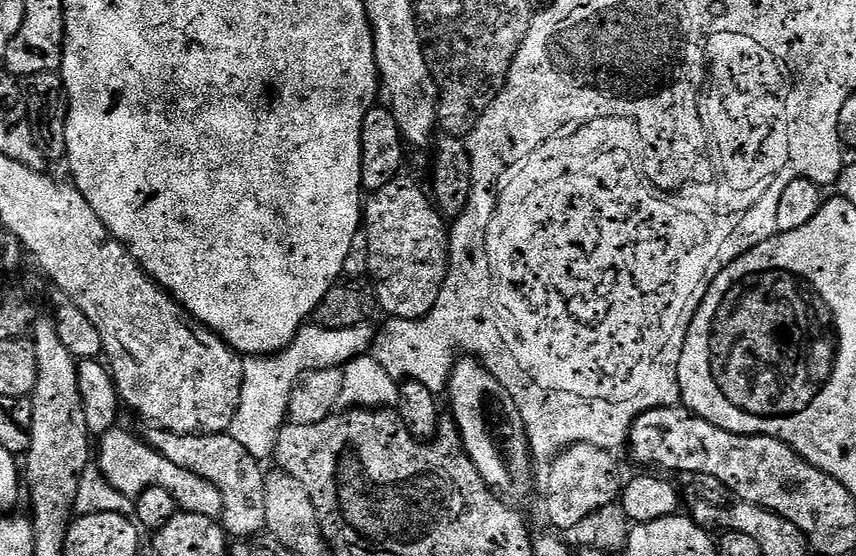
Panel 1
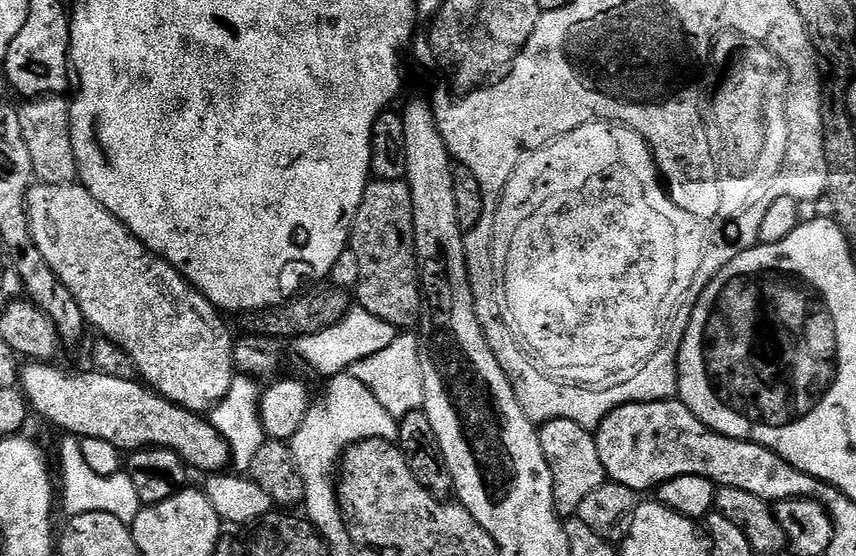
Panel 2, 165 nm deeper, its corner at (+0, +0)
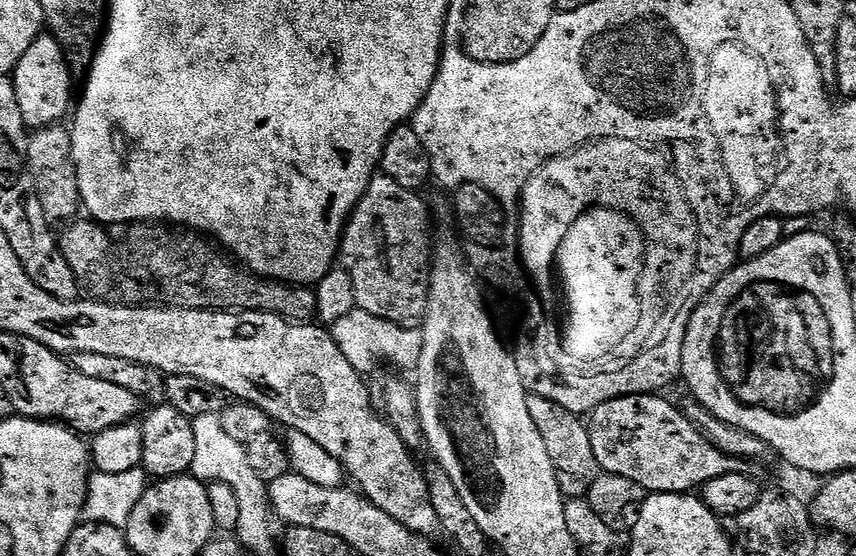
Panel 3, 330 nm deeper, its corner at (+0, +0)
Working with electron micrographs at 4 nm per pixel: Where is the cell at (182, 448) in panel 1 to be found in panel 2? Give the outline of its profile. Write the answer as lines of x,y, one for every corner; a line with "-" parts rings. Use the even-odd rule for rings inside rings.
28,362
23,365
22,371
18,377
19,387
22,389
25,396
27,396
31,411
36,412
44,420
49,420
56,428
61,428
61,433
74,436
77,438
86,439
102,439
104,442
110,442
111,446
123,450
125,453
131,454
133,452
139,452
140,449
148,448
167,448
173,451
174,454
181,457
185,464
188,465
189,469
196,470
196,468
201,468
204,474
220,474
225,471
224,468
233,463
234,448
230,443
229,437
225,435
223,431
220,432
215,428
214,425
208,421
201,413
191,412
186,410
182,406
177,404
172,404
167,400
166,397
158,395
152,388
149,388
147,384
141,382
139,379
127,380
126,378
110,378
110,374
102,374
95,370
87,370
88,372
67,372
64,368
55,368
57,365
52,362

